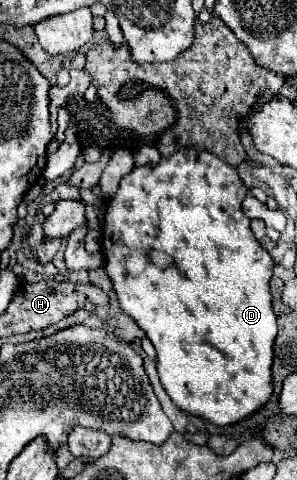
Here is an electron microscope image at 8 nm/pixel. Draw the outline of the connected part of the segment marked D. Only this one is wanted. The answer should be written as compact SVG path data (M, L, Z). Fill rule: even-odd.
M186 147L170 157L162 157L158 165L142 165L134 167L118 185L116 197L108 199L106 213L104 213L104 225L102 225L102 255L104 255L104 271L112 281L112 289L118 297L120 309L136 321L136 325L146 333L146 337L152 341L156 353L158 353L158 375L166 389L166 393L172 397L172 401L186 413L204 417L216 425L230 425L236 423L248 415L252 415L256 409L260 409L272 395L272 345L276 337L276 315L272 311L272 293L270 293L270 279L272 279L272 257L270 253L258 243L250 229L250 219L244 217L240 209L240 201L244 201L248 193L248 187L240 179L234 167L220 161L218 157L212 157L212 153L204 153L204 149ZM132 231L136 231L136 239L130 243ZM130 247L138 247L142 251L164 251L168 253L170 265L166 269L158 269L156 265L148 265L150 269L144 269L140 275L130 275L124 267L124 261L130 253Z

